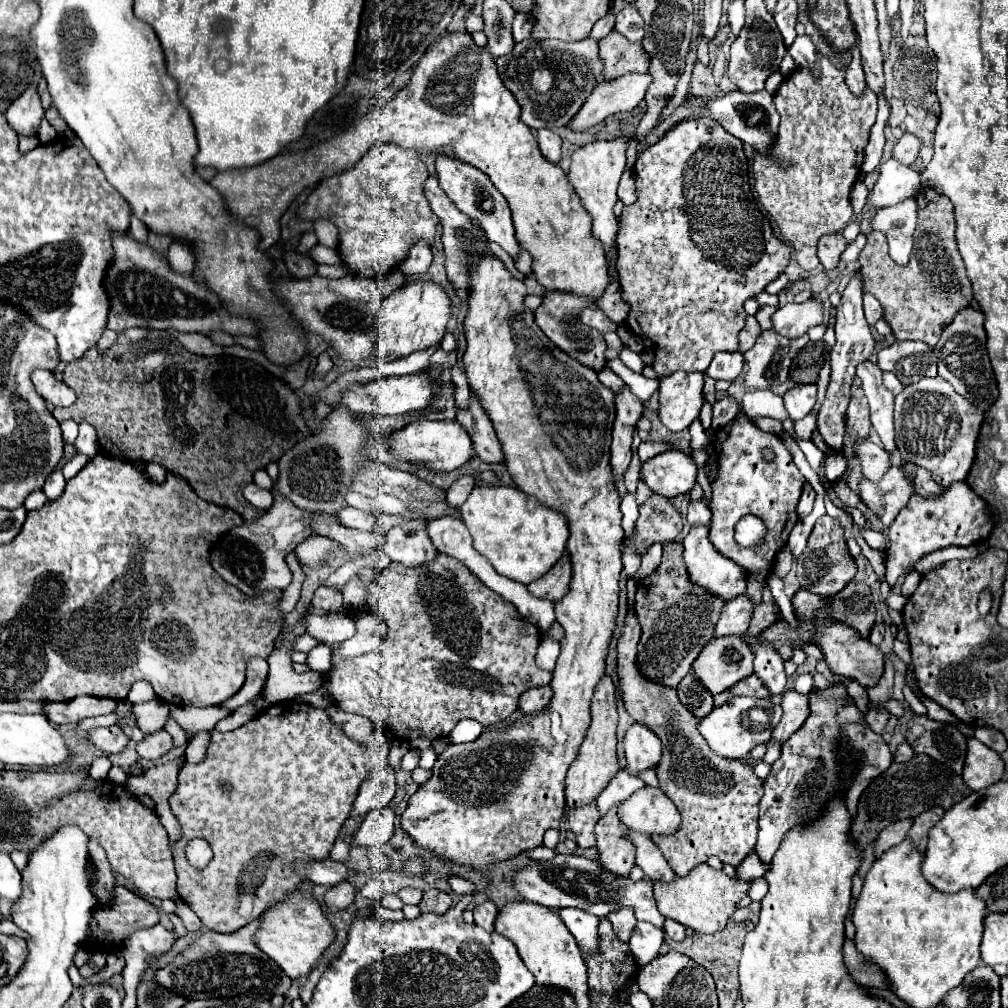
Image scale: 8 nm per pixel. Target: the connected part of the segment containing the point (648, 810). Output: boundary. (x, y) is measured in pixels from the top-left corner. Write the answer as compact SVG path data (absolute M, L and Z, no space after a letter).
M644 786L618 806L618 818L632 830L654 834L672 834L680 826L680 814L672 800L660 788Z

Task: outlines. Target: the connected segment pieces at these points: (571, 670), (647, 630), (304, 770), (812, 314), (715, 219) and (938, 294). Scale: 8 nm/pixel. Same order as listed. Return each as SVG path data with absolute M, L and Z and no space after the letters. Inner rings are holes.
M494 254L476 266L470 284L468 316L464 320L468 342L464 366L472 392L476 392L494 424L494 432L502 444L504 464L516 486L528 496L534 496L540 504L564 514L570 528L566 550L572 562L572 582L568 594L556 602L556 622L562 624L564 638L560 640L560 656L550 682L554 696L546 710L526 716L516 726L484 730L478 740L468 744L450 744L450 748L438 756L432 778L410 796L408 808L400 816L402 830L416 846L476 870L484 870L490 864L540 846L544 832L560 824L566 800L566 772L590 726L590 698L604 674L608 644L616 628L618 580L622 572L620 540L624 530L620 524L620 494L610 468L612 422L616 410L614 392L600 384L592 368L572 360L548 340L536 326L534 312L524 306L526 294L526 284L514 280ZM516 758L526 758L522 770Z
M664 544L662 564L650 576L642 578L636 590L634 612L642 626L642 636L638 642L640 672L660 686L676 688L678 682L690 672L692 662L702 652L704 644L712 640L722 606L722 600L712 600L708 592L696 592L694 584L688 584L688 572L682 560L682 544Z
M286 700L280 704L272 704L266 712L262 712L260 716L254 716L250 722L246 722L244 726L232 730L232 732L212 732L210 736L210 746L206 750L206 758L198 764L190 764L186 762L180 768L178 774L178 788L176 792L170 796L170 808L174 812L174 816L180 822L180 840L174 842L174 846L170 844L174 864L176 864L176 874L178 874L178 894L180 898L196 912L196 916L202 920L202 926L206 926L208 930L214 932L234 932L242 926L246 926L248 922L256 920L260 916L260 912L264 912L264 908L268 908L268 904L272 904L272 900L280 900L280 896L286 896L292 888L298 888L302 884L302 880L296 880L296 876L292 876L292 860L320 860L320 858L328 858L330 850L338 838L338 832L342 828L342 824L346 822L354 798L358 796L358 788L364 782L364 778L368 776L368 752L364 752L364 748L360 748L360 744L352 744L352 740L348 740L348 736L344 736L344 732L340 732L340 728L336 728L334 724L328 724L328 716L324 716L324 710L314 708L306 702L300 700ZM192 838L204 838L208 840L214 858L212 862L204 868L204 870L192 870L192 866L186 862L185 846L188 840Z
M808 300L802 304L786 304L782 308L778 308L772 314L772 332L794 340L798 336L802 336L808 328L822 324L822 306L816 300Z
M710 116L678 122L636 160L638 200L622 210L616 240L620 290L632 308L626 326L656 344L654 370L658 376L670 376L676 370L704 372L718 350L738 350L738 332L746 318L742 304L788 266L790 248L774 236L768 218L758 210L746 170L742 142Z
M922 186L914 196L918 204L918 224L914 230L914 250L906 266L898 266L888 256L888 244L882 232L868 234L868 242L858 258L864 276L864 292L876 296L884 308L884 320L890 324L896 340L922 340L936 346L942 326L972 302L972 286L966 276L956 240L952 202L930 186Z

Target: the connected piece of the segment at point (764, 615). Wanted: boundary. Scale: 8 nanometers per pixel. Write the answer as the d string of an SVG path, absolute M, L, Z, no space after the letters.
M758 604L754 608L754 614L752 614L752 620L750 620L750 626L746 630L748 636L758 636L764 628L772 626L776 622L776 608L772 604Z

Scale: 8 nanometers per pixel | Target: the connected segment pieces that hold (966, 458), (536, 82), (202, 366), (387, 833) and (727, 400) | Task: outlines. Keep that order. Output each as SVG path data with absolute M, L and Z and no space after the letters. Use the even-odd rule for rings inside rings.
M920 378L914 384L904 386L900 394L894 396L894 430L896 430L896 450L908 462L926 468L940 486L950 486L964 480L972 462L974 448L984 412L978 410L970 400L958 396L950 382L944 378Z
M526 38L514 44L510 54L496 58L496 66L504 86L516 96L518 104L522 106L522 120L534 130L554 130L566 126L568 120L576 114L576 108L580 108L580 104L586 100L588 92L592 92L592 88L602 82L598 42L592 38L580 42L536 42L532 38ZM552 90L562 90L562 94L550 94Z
M114 344L100 352L96 346L86 354L70 362L64 370L62 382L76 392L76 402L68 408L54 408L52 416L58 422L74 420L94 426L98 436L98 452L102 456L126 460L126 462L156 462L164 470L184 478L192 490L216 506L238 512L244 520L262 516L264 510L252 508L240 494L240 486L252 482L252 474L266 468L270 462L278 462L284 452L294 444L314 434L302 416L302 404L284 380L272 376L256 362L244 362L238 356L196 356L180 344L172 344L178 350L156 350L140 356L128 356L124 348ZM94 382L108 384L98 388Z
M390 806L370 810L364 816L362 826L354 832L354 844L366 848L380 848L384 846L394 834L394 820L396 812Z
M725 397L713 406L712 427L716 430L734 420L740 405L732 397Z

